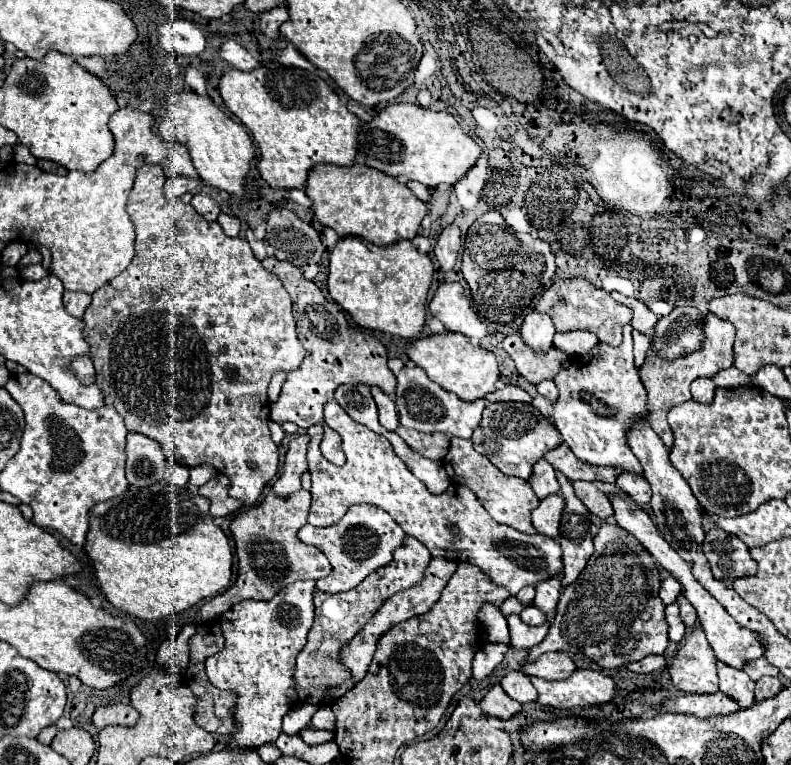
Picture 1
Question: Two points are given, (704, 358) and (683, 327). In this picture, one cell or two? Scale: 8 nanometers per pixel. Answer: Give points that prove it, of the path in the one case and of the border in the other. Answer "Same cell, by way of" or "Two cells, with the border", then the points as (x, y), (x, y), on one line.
Two cells, with the border (672, 360), (687, 356), (689, 353), (694, 353), (698, 351), (698, 348), (701, 348), (704, 314)

